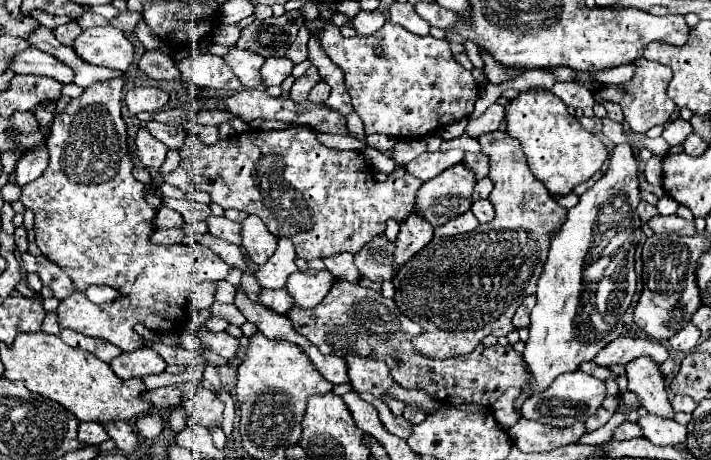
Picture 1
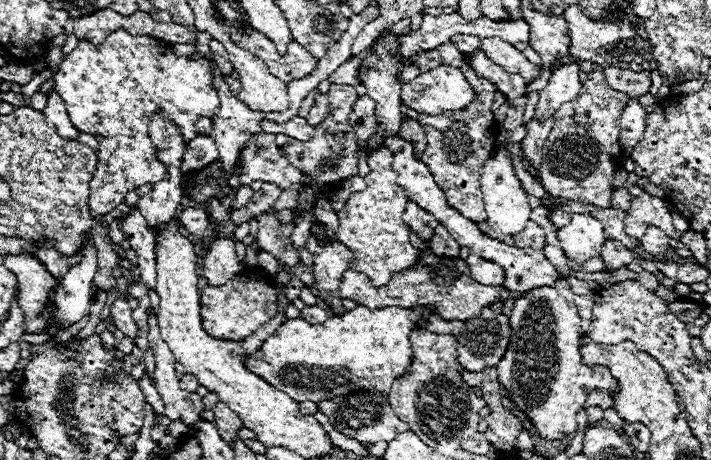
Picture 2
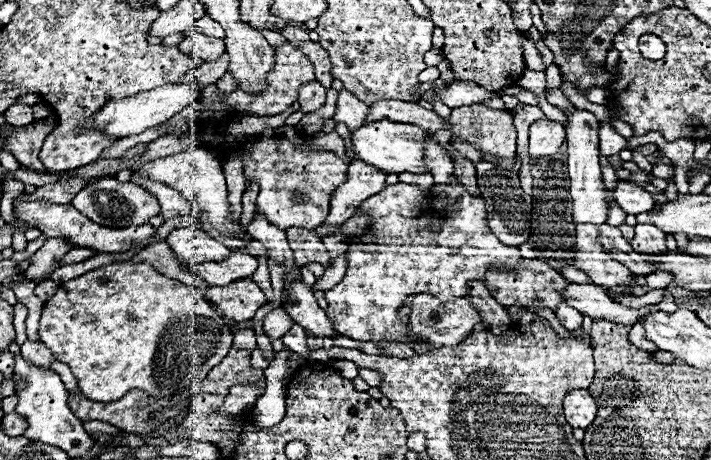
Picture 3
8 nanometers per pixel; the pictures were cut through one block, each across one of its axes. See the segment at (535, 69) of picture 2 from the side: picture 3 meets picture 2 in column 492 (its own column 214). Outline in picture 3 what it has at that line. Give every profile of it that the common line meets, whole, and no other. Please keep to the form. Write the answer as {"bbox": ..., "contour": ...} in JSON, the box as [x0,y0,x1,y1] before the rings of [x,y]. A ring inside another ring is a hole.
{"bbox":[180,28,224,62],"contour":[[[190,28],[184,36],[184,42],[180,44],[180,48],[188,54],[188,56],[196,56],[202,62],[216,62],[216,58],[220,58],[220,54],[224,52],[224,42],[220,38],[214,36],[204,36],[198,30]]]}

